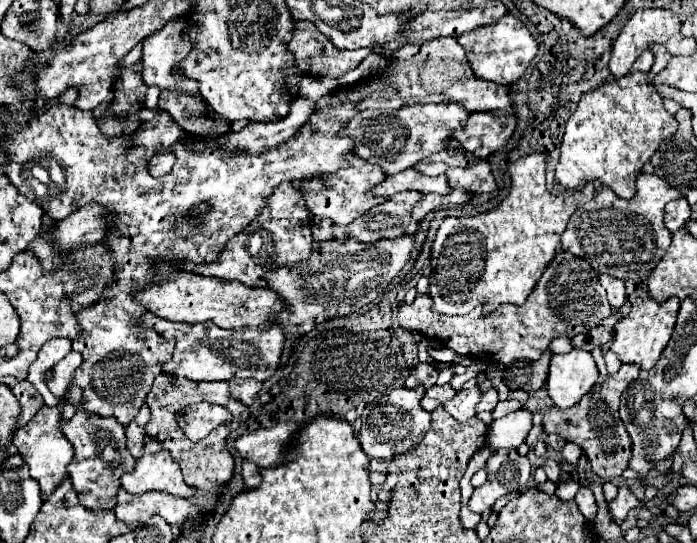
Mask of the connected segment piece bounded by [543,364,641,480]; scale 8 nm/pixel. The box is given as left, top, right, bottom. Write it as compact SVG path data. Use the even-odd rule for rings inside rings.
M621 364L615 376L607 376L601 384L593 386L593 392L587 392L575 406L561 410L557 406L549 408L543 416L543 426L547 434L557 434L567 442L577 444L587 454L591 468L597 476L615 480L629 466L631 460L631 438L625 430L625 424L619 418L619 396L635 376L639 376L637 364Z

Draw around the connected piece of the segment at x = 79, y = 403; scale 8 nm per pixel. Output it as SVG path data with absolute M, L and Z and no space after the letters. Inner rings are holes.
M72 386L71 390L65 392L59 408L63 408L65 404L73 404L77 410L71 420L61 420L61 430L75 448L75 456L67 466L67 474L73 480L73 488L77 490L83 506L91 510L109 510L115 506L115 498L111 496L115 496L121 488L119 478L123 474L123 466L125 472L135 466L135 458L131 458L125 446L125 428L115 418L103 418L93 412L85 412L82 391L78 386Z

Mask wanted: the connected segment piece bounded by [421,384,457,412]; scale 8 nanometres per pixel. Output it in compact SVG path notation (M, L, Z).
M443 384L443 386L431 386L429 390L425 390L425 396L421 400L421 406L429 412L433 412L437 406L441 406L443 402L451 400L457 394L457 390L451 388L451 384Z

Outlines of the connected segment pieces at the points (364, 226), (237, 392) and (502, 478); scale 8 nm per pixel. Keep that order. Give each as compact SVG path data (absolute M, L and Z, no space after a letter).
M399 192L375 206L375 212L355 218L347 226L333 224L333 238L343 244L347 240L377 242L383 238L399 238L407 234L411 222L411 208L421 198L419 192Z
M247 378L243 382L235 382L235 380L227 380L229 384L229 392L235 400L241 400L245 406L249 406L255 398L255 394L261 390L261 384L255 378Z
M503 448L493 452L485 464L487 482L473 490L473 496L467 504L469 510L481 514L493 508L497 498L525 488L531 476L529 468L529 460L519 456L515 448Z

